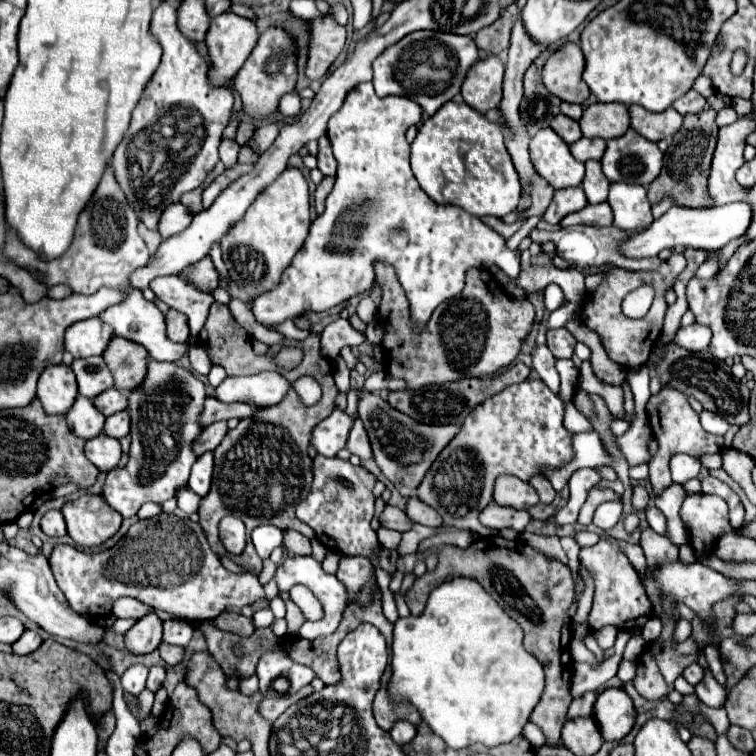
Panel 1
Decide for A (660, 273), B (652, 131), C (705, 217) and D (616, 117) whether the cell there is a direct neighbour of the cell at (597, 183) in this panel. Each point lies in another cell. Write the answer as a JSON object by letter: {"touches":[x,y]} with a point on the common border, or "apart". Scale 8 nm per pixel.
{"A":"apart","B":"apart","C":"apart","D":"apart"}

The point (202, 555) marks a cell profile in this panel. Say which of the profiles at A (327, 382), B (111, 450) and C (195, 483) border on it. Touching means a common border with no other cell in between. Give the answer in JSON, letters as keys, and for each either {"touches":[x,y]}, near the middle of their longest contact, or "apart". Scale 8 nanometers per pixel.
{"A":{"touches":[207,540]},"B":"apart","C":"apart"}

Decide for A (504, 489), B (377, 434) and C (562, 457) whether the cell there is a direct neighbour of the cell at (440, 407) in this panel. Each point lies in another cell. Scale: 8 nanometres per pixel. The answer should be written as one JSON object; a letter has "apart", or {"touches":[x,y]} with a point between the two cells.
{"A":"apart","B":{"touches":[419,420]},"C":{"touches":[491,396]}}

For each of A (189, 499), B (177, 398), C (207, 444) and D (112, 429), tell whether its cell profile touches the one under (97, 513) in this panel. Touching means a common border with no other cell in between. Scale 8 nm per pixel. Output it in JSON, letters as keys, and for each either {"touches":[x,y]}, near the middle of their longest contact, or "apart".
{"A":"apart","B":{"touches":[111,506]},"C":"apart","D":"apart"}

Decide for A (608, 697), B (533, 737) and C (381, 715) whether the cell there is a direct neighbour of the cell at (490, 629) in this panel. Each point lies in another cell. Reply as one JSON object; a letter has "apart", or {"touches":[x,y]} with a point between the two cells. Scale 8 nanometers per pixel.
{"A":"apart","B":{"touches":[523,727]},"C":{"touches":[404,704]}}

